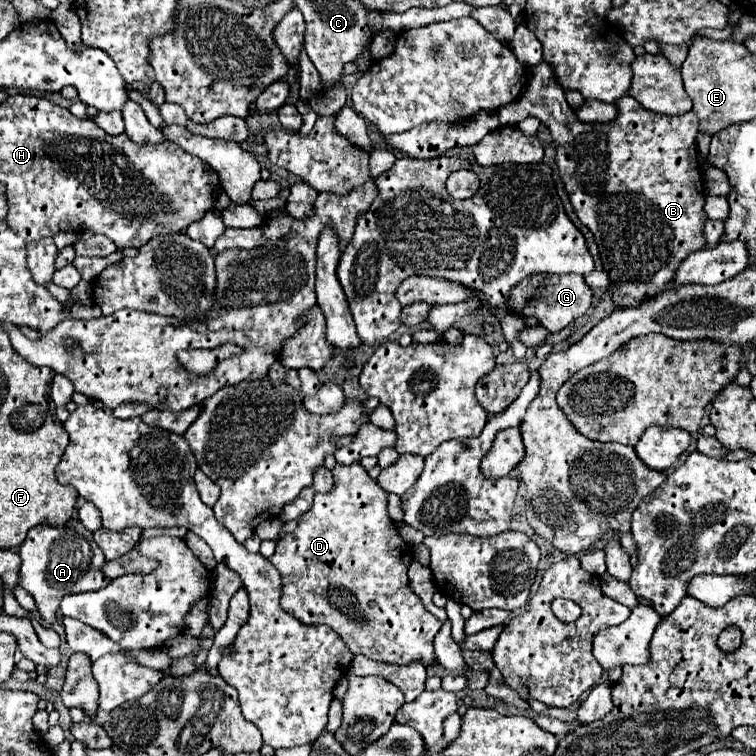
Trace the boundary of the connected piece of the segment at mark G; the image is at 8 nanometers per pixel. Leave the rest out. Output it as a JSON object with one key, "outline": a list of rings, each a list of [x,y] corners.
{"outline":[[[533,274],[533,278],[525,278],[517,290],[511,294],[511,308],[517,316],[533,316],[537,318],[549,332],[559,332],[575,318],[583,316],[591,304],[591,288],[585,284],[583,276],[577,274]]]}

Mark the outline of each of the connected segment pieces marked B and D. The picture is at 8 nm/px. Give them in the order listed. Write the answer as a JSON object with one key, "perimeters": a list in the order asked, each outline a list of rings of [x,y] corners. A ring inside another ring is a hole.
{"perimeters":[[[[539,62],[533,70],[531,70],[531,78],[523,90],[523,94],[513,100],[511,104],[507,106],[501,106],[501,110],[497,110],[497,116],[499,116],[499,122],[501,126],[517,126],[521,120],[525,120],[527,116],[535,116],[541,120],[541,124],[547,126],[547,116],[553,116],[553,122],[549,126],[553,138],[557,140],[557,166],[559,166],[559,176],[565,184],[565,190],[569,192],[569,200],[579,216],[579,220],[593,232],[595,236],[595,242],[599,246],[599,258],[603,262],[603,270],[607,272],[609,280],[611,280],[611,300],[615,304],[615,310],[629,310],[629,308],[637,308],[641,306],[643,302],[647,300],[653,300],[661,290],[665,290],[673,278],[675,278],[675,272],[677,272],[677,266],[681,260],[685,260],[689,254],[705,248],[705,236],[703,236],[703,226],[707,222],[707,214],[703,210],[705,206],[705,192],[703,192],[703,178],[701,178],[701,170],[699,170],[699,164],[697,164],[697,152],[695,152],[695,134],[699,130],[699,122],[697,122],[697,116],[691,112],[687,114],[681,114],[681,116],[667,116],[667,114],[657,114],[653,110],[647,110],[643,108],[633,96],[625,96],[621,98],[621,102],[617,104],[619,106],[619,116],[617,120],[613,122],[605,122],[605,124],[585,124],[581,122],[573,110],[569,110],[569,104],[565,102],[565,92],[561,90],[561,86],[557,86],[557,82],[553,82],[553,72],[549,70],[549,66],[545,66],[545,62]]],[[[357,462],[349,466],[337,464],[331,472],[335,480],[331,492],[315,492],[311,510],[301,514],[297,528],[277,542],[275,554],[269,558],[281,574],[281,606],[305,624],[331,626],[353,654],[397,666],[417,660],[425,668],[435,666],[433,638],[441,628],[441,620],[423,608],[421,598],[409,586],[407,568],[413,562],[413,546],[401,538],[395,522],[389,518],[387,494]]]]}

